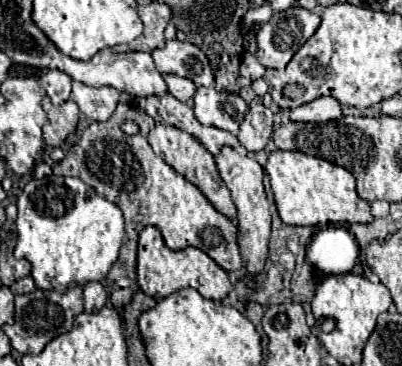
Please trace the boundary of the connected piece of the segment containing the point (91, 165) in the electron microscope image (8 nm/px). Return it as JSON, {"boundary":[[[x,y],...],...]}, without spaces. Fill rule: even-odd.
{"boundary":[[[119,103],[117,111],[103,123],[91,123],[77,145],[73,145],[65,159],[55,165],[55,171],[59,175],[71,175],[79,177],[85,185],[95,189],[105,199],[113,201],[125,217],[125,239],[119,253],[119,259],[113,263],[109,275],[107,275],[107,291],[113,307],[121,309],[125,307],[131,297],[139,291],[137,285],[137,237],[139,231],[147,225],[155,225],[167,243],[169,249],[185,249],[189,245],[205,251],[217,265],[221,265],[225,271],[241,269],[243,259],[237,247],[237,227],[221,215],[207,199],[205,195],[189,183],[185,177],[181,177],[173,167],[169,167],[161,157],[157,157],[147,143],[147,133],[155,121],[139,111],[133,105]],[[133,119],[141,131],[133,137],[125,135],[121,131],[121,121]]]}

